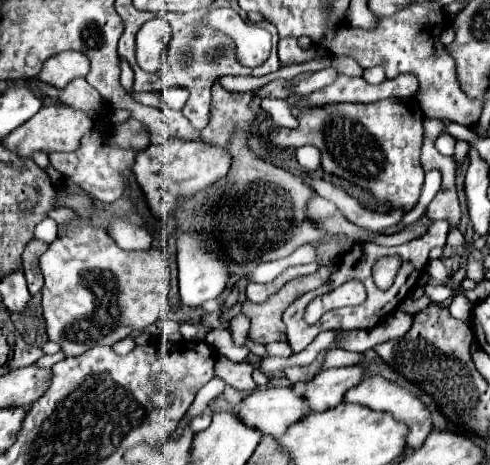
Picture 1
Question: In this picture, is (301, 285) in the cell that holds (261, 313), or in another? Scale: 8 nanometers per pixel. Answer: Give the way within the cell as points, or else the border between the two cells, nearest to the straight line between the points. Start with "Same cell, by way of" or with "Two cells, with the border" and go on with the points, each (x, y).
Same cell, by way of (284, 303)

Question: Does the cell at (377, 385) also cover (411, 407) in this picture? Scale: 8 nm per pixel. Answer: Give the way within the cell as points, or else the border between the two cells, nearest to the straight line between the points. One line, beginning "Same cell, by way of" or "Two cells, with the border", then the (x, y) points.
Same cell, by way of (400, 407)

